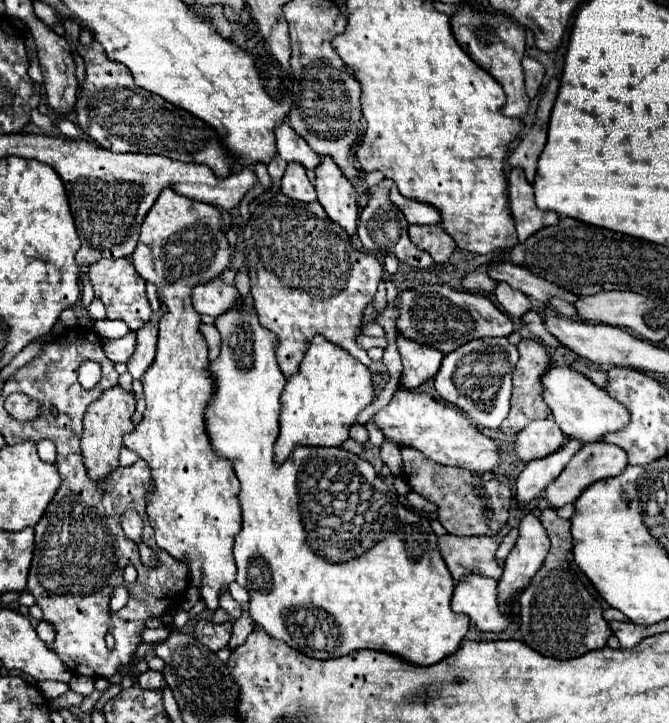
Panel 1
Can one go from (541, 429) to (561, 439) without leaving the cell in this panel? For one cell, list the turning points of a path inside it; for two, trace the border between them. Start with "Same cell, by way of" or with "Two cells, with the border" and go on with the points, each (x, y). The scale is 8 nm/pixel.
Same cell, by way of (549, 439)

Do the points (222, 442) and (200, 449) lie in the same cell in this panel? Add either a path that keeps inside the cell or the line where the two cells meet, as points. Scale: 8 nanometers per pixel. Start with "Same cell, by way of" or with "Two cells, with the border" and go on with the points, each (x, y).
Two cells, with the border (215, 389), (211, 401), (207, 404), (204, 411), (204, 425), (216, 457), (230, 461), (233, 472), (235, 472), (235, 476), (240, 482), (239, 494)

